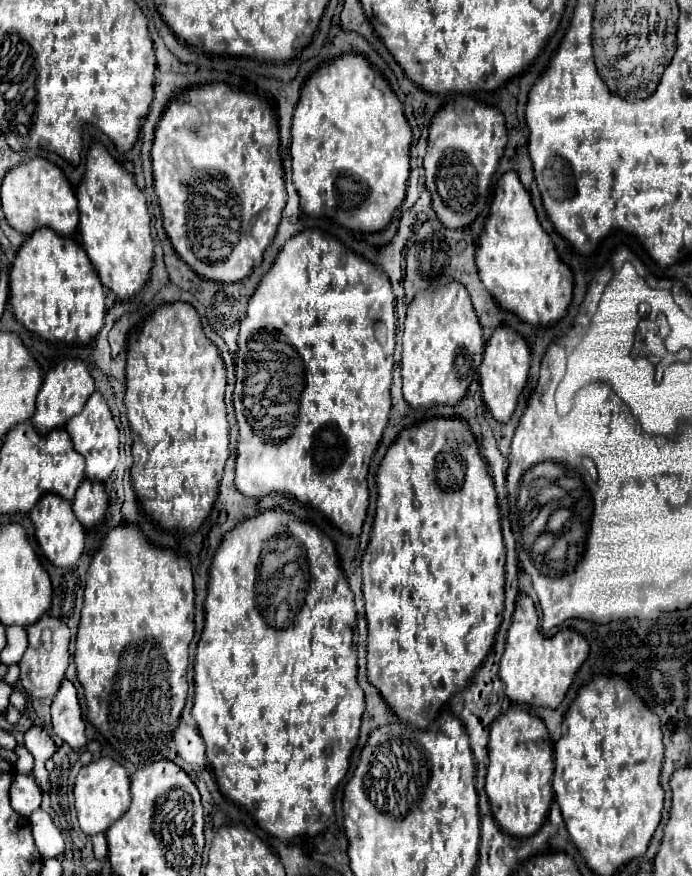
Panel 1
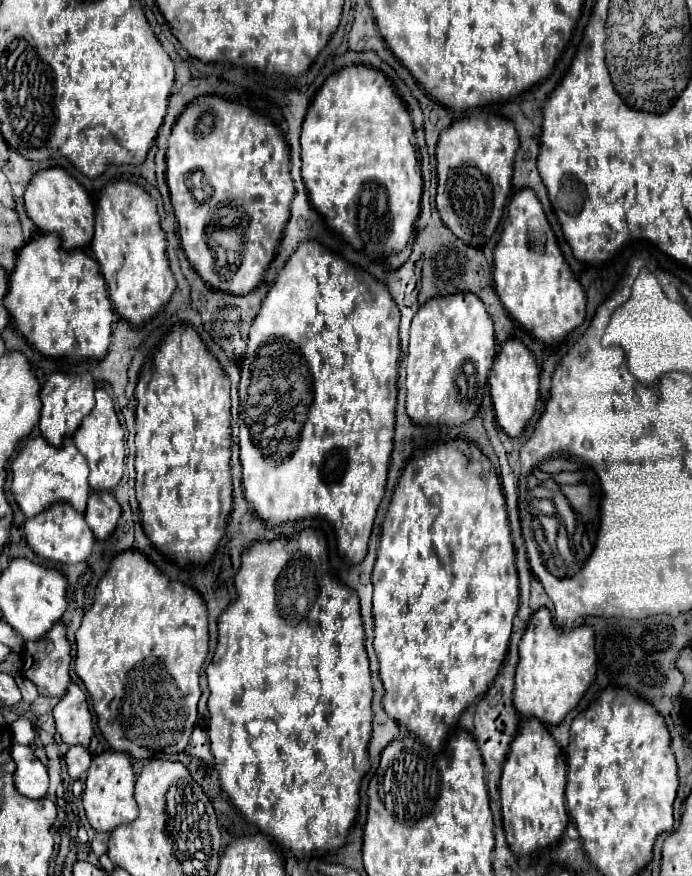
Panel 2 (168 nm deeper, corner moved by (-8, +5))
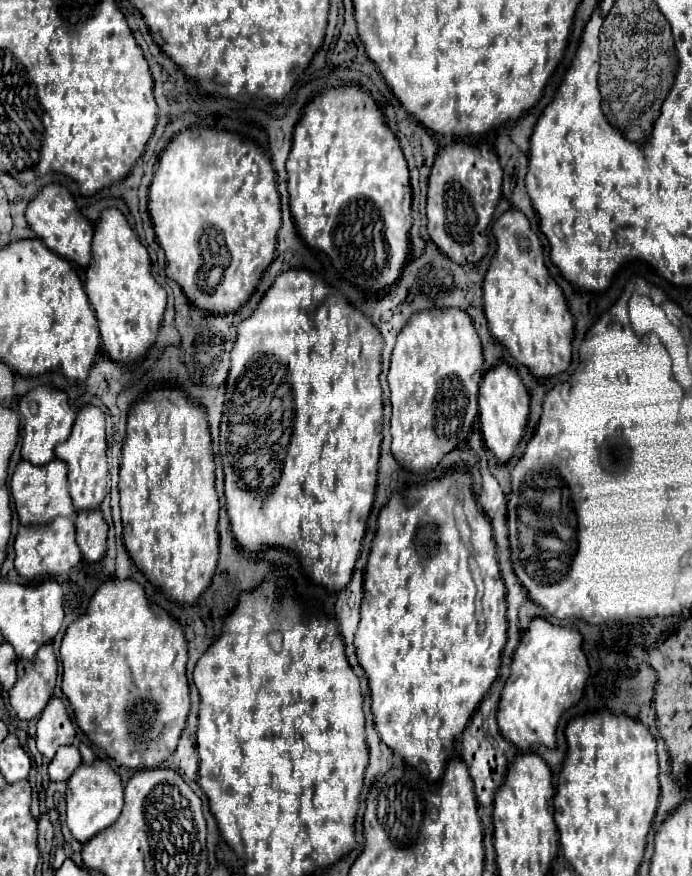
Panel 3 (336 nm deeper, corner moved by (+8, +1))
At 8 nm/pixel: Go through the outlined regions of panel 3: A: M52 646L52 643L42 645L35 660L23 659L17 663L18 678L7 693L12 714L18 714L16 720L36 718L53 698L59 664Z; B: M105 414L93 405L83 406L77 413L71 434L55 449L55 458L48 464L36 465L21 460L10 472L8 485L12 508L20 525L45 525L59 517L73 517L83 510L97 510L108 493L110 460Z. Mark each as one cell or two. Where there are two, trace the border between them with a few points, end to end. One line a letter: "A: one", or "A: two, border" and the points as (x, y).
A: one
B: two, border (55, 458), (58, 457), (67, 467), (68, 492), (72, 509), (75, 512)

